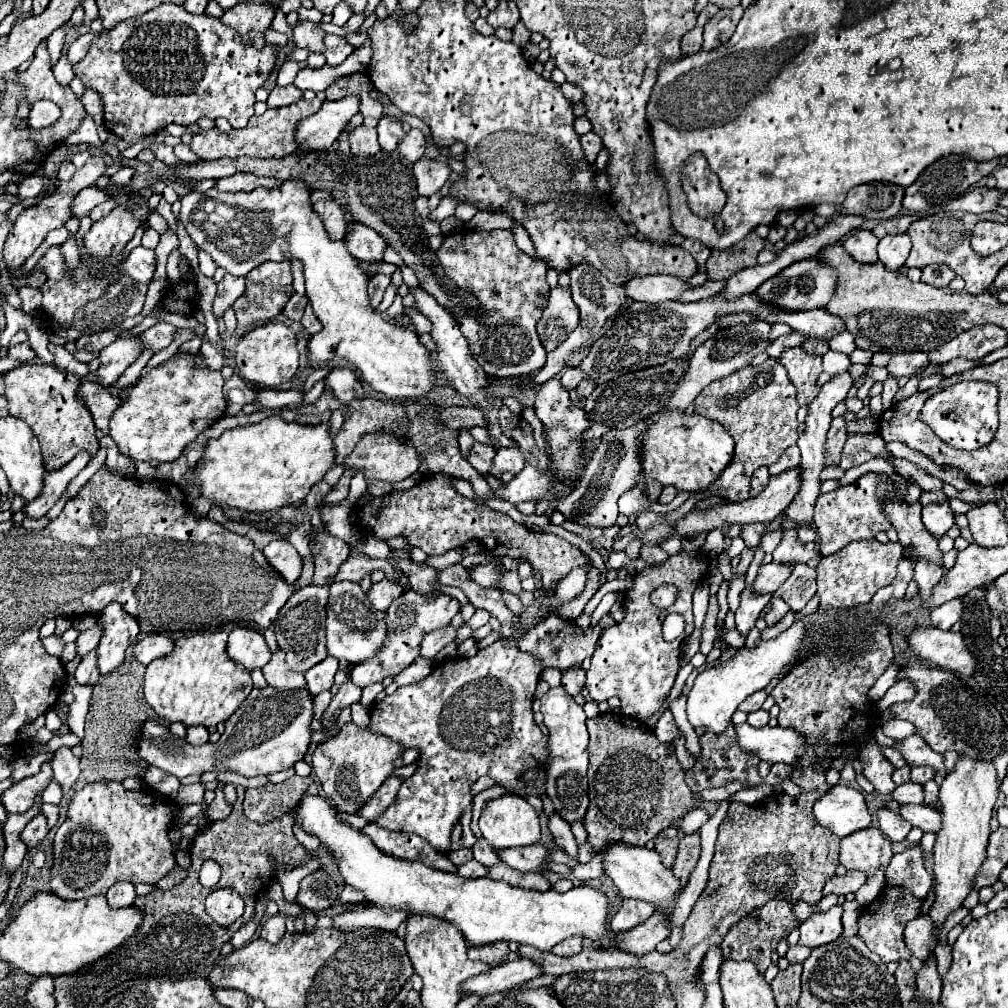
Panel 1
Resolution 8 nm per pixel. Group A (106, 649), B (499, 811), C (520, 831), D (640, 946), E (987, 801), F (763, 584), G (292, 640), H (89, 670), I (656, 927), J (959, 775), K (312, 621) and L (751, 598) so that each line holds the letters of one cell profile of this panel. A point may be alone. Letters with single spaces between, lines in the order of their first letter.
A
B C
D I
E J
F
G K
H
L

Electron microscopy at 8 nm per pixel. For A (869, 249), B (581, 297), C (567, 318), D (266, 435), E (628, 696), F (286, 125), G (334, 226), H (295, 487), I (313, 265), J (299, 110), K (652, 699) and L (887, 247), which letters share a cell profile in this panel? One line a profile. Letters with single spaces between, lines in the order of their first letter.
A
B
C
D H
E K
F J
G
I
L

